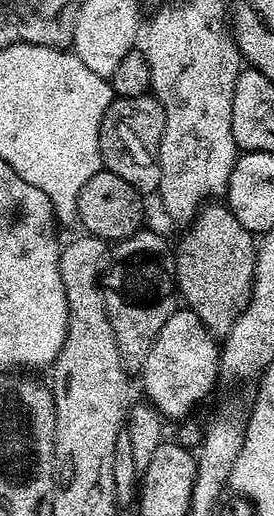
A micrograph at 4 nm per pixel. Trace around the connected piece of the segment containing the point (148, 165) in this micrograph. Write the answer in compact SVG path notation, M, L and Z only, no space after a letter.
M146 94L141 97L116 97L111 102L99 130L101 162L108 171L119 174L123 182L131 182L142 194L156 193L161 187L159 146L165 129L163 106L157 97Z

